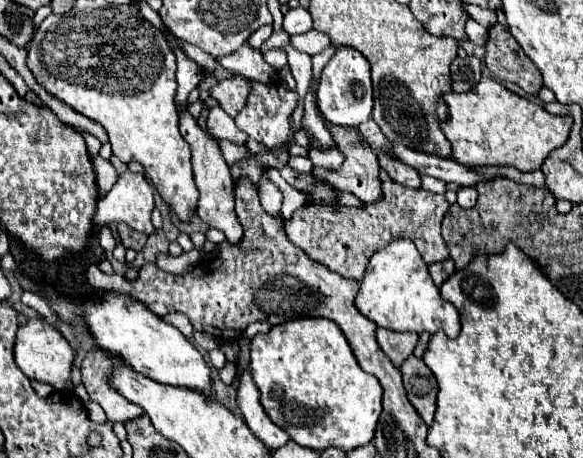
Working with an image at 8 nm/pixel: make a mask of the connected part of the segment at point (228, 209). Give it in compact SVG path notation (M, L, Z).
M183 108L179 112L179 130L181 130L181 136L189 142L191 152L193 152L193 158L191 158L191 162L193 162L193 176L195 176L195 184L197 184L197 188L201 192L197 216L207 226L221 230L227 236L229 242L239 242L239 238L243 236L243 228L239 226L239 220L235 218L235 212L233 212L233 178L231 178L229 166L223 160L223 154L219 150L219 142L213 136L209 136L197 124L197 120L189 114L187 108Z

